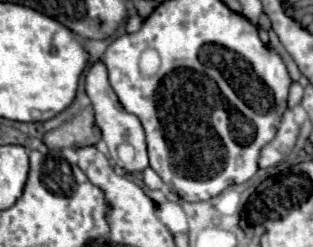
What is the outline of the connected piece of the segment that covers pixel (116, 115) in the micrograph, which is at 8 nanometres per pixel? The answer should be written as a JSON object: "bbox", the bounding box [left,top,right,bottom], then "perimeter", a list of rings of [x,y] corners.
{"bbox":[86,62,148,172],"perimeter":[[[96,62],[90,66],[88,74],[86,74],[86,94],[92,100],[92,106],[96,110],[96,124],[102,130],[102,138],[110,150],[110,160],[124,168],[126,172],[144,172],[144,168],[148,168],[148,154],[146,154],[146,140],[144,140],[144,128],[140,124],[140,120],[126,112],[118,100],[118,96],[114,94],[110,82],[108,82],[108,74],[106,74],[106,66],[102,62]]]}

